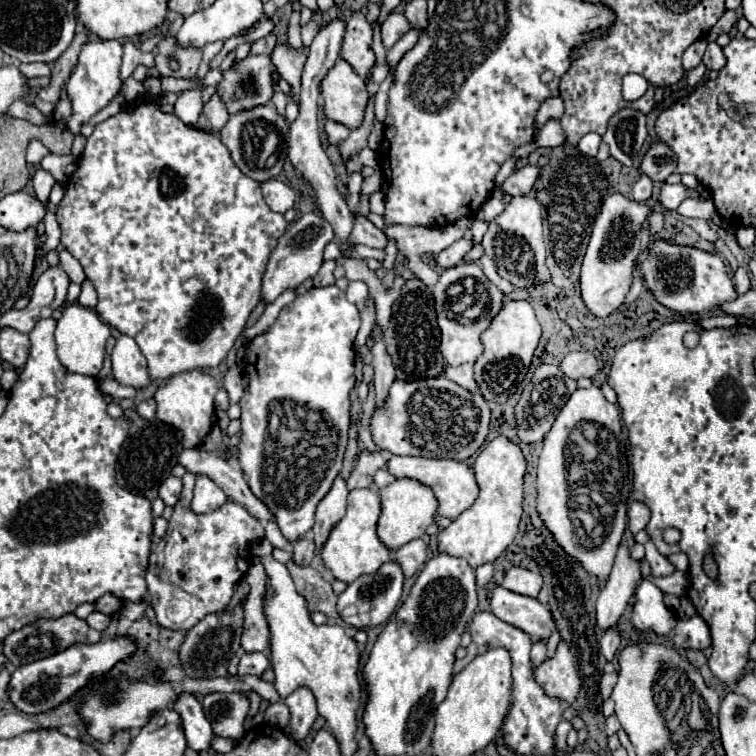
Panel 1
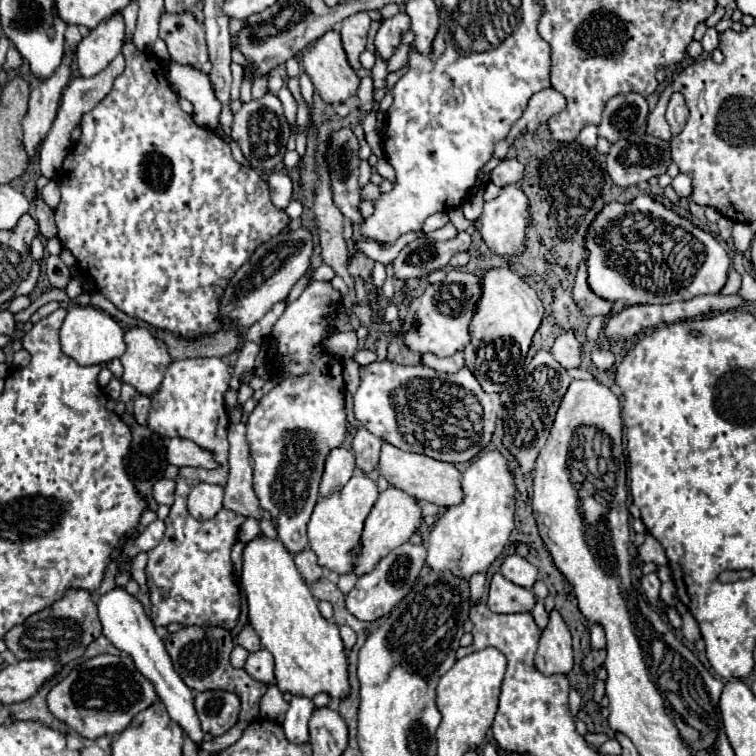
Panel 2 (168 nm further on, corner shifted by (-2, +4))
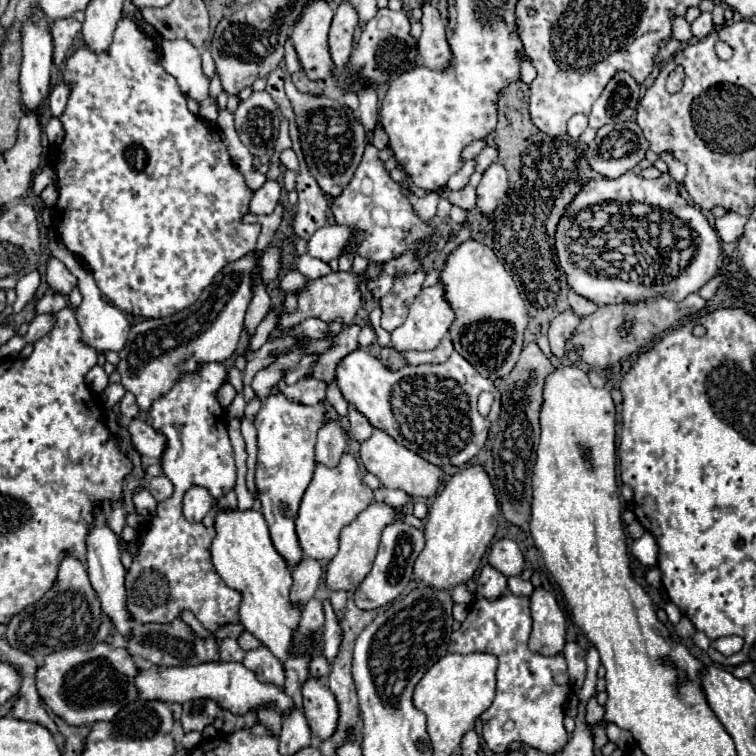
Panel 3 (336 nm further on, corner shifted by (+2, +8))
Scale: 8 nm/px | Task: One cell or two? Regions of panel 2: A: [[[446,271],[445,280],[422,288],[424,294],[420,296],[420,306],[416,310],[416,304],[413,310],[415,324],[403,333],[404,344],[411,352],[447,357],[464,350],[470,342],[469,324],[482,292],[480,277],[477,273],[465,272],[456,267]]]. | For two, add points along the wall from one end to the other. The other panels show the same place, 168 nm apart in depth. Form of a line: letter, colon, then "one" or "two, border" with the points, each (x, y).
A: one

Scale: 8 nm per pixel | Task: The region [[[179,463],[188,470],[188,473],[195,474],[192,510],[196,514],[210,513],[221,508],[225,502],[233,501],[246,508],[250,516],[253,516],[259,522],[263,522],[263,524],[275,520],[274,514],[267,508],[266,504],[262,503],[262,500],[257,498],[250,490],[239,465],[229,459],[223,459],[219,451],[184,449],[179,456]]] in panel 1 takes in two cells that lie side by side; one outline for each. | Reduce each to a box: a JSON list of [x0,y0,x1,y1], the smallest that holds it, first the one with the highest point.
[[179,449,275,524],[192,475,229,514]]

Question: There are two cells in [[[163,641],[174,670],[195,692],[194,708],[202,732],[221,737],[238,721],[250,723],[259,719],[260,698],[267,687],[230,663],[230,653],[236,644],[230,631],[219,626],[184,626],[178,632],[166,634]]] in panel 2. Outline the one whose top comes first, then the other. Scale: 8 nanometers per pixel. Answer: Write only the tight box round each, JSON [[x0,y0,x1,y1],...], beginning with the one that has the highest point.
[[163,626,267,723],[194,690,240,737]]

